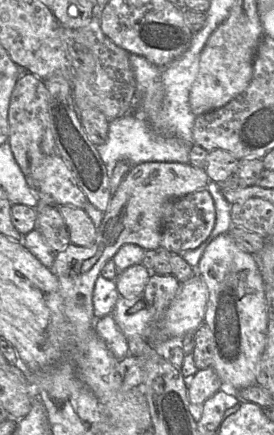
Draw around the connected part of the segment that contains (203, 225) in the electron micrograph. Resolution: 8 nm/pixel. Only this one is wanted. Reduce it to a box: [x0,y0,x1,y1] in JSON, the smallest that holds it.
[160,189,216,255]

